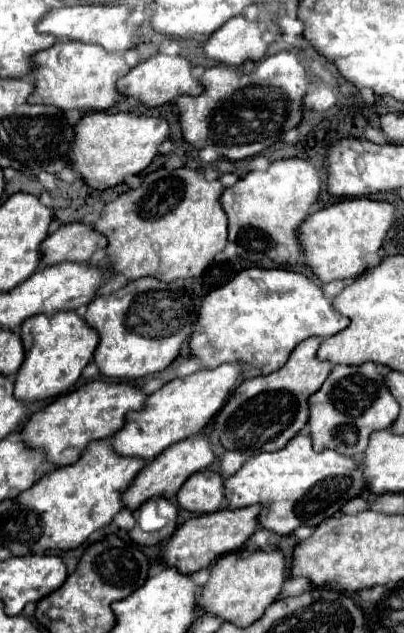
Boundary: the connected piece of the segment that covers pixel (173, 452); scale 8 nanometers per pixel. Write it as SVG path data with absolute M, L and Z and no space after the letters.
M198 434L194 438L188 438L188 440L182 440L182 442L176 442L172 444L170 448L166 448L160 456L156 456L150 464L144 466L144 470L140 470L138 478L132 482L132 486L128 486L128 494L124 494L124 506L128 510L138 510L146 500L150 498L166 498L170 500L178 490L180 486L188 480L188 476L192 476L194 472L200 472L200 470L206 470L212 462L214 462L214 452L210 450L210 444L208 440Z

